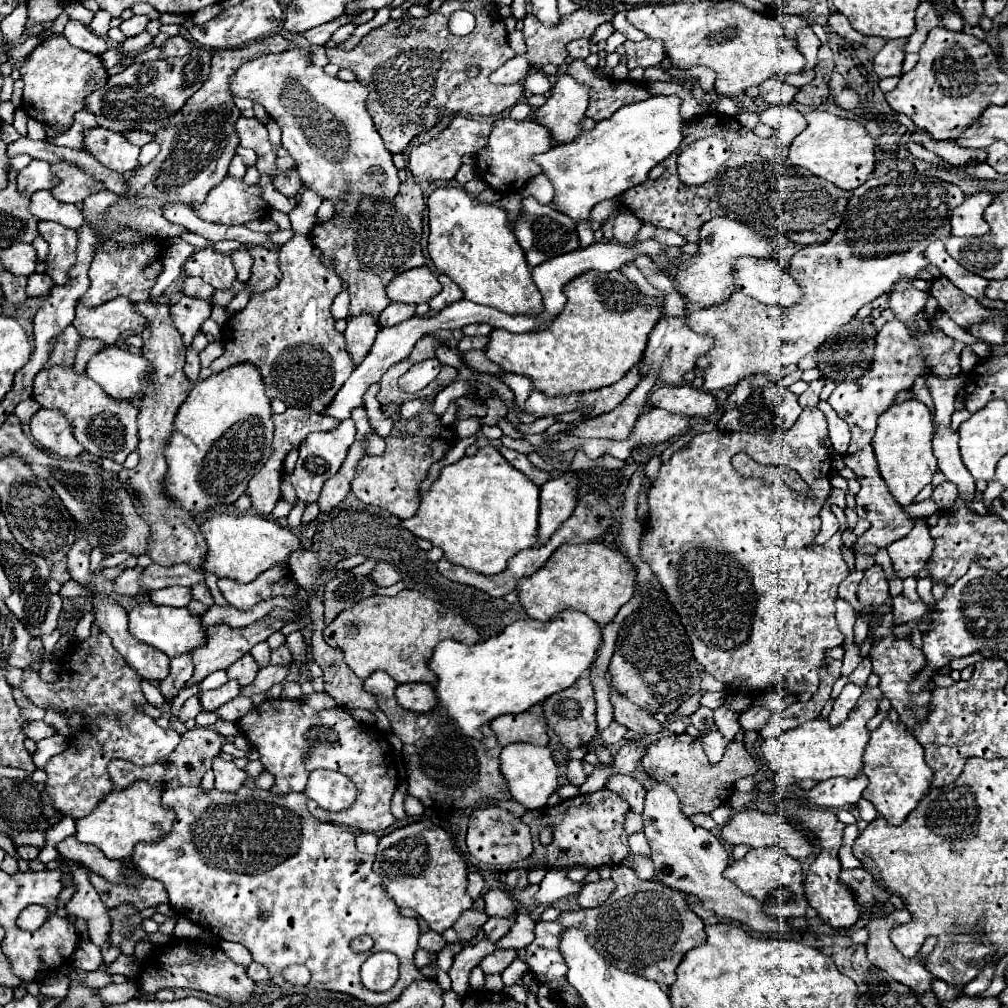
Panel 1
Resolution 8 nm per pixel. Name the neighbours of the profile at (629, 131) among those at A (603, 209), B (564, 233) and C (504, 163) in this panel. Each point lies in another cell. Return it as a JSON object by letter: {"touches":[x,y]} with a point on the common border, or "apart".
{"A":{"touches":[597,203]},"B":{"touches":[567,215]},"C":{"touches":[541,153]}}

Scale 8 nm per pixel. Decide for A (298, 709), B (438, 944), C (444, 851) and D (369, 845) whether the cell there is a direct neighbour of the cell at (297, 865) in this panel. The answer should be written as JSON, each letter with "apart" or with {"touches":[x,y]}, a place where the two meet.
{"A":{"touches":[327,821]},"B":{"touches":[418,938]},"C":{"touches":[384,885]},"D":{"touches":[359,849]}}

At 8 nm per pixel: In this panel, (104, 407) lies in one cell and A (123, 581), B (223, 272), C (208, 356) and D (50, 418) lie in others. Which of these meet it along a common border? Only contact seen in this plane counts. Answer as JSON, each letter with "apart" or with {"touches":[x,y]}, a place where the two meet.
{"A":"apart","B":"apart","C":"apart","D":{"touches":[69,424]}}

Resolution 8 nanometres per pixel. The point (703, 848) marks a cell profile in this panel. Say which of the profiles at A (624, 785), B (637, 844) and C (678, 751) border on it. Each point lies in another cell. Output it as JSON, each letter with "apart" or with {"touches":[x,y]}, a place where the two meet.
{"A":{"touches":[644,797]},"B":{"touches":[647,842]},"C":{"touches":[674,791]}}

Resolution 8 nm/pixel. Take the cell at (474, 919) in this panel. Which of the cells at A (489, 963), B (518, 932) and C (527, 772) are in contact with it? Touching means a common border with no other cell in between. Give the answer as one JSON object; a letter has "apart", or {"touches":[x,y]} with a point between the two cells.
{"A":"apart","B":"apart","C":"apart"}

